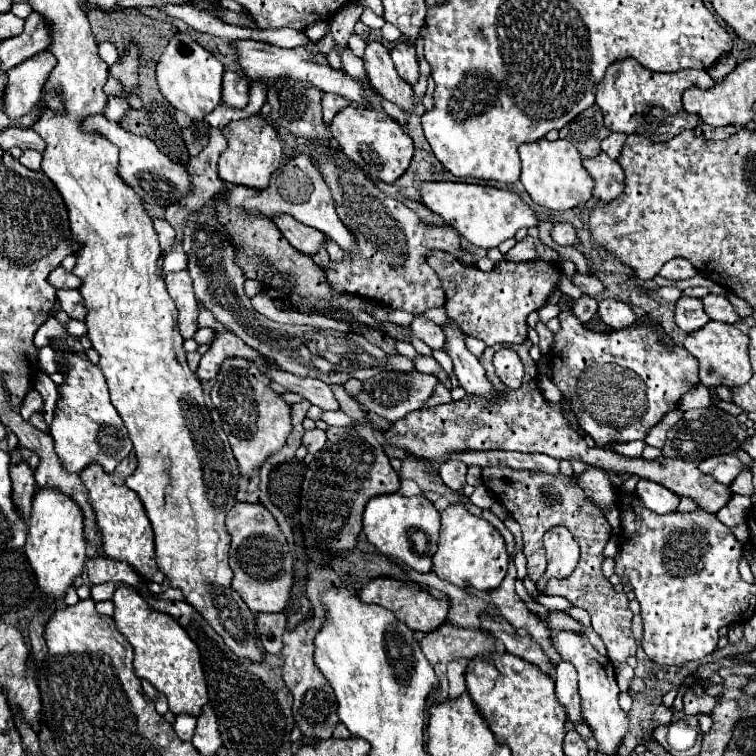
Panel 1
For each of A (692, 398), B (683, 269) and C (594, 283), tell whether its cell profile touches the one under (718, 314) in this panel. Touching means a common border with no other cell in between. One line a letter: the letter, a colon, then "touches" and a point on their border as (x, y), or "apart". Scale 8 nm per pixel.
A: apart
B: apart
C: apart

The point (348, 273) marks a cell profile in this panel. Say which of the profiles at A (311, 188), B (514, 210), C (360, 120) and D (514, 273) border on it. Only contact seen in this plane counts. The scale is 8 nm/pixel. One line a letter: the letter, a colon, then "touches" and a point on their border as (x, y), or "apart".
A: touches (336, 211)
B: touches (452, 228)
C: touches (360, 169)
D: touches (437, 273)

